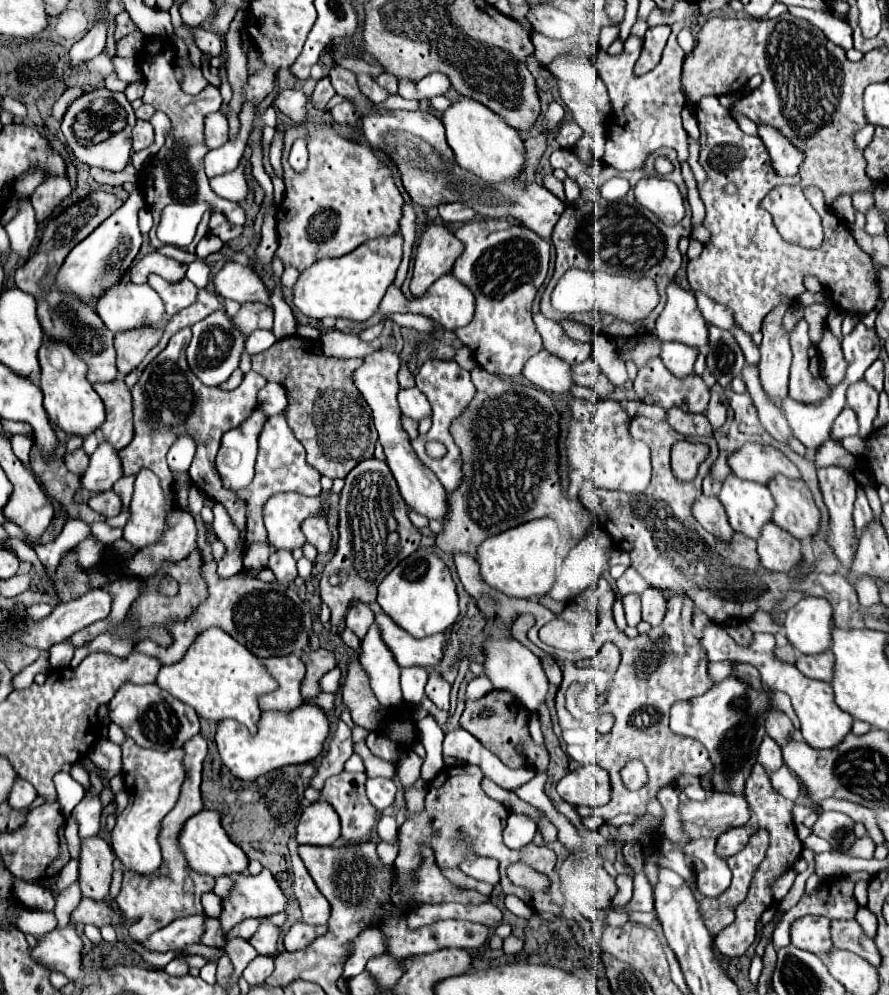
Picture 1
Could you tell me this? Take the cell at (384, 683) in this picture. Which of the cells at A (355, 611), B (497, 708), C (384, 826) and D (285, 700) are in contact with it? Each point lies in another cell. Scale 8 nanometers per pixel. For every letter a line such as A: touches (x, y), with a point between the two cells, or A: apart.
A: touches (367, 631)
B: apart
C: apart
D: apart

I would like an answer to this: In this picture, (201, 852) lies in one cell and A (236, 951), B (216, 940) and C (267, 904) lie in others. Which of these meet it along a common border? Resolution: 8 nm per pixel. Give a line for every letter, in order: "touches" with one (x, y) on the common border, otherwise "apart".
A: apart
B: apart
C: touches (236, 872)

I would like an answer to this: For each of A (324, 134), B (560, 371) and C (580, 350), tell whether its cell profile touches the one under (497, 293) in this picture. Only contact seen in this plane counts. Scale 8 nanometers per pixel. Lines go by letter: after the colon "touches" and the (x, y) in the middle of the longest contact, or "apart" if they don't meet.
A: apart
B: touches (527, 359)
C: touches (537, 331)

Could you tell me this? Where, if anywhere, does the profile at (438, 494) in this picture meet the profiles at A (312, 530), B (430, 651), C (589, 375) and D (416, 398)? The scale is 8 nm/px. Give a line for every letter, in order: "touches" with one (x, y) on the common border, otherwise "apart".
A: apart
B: apart
C: apart
D: touches (398, 402)

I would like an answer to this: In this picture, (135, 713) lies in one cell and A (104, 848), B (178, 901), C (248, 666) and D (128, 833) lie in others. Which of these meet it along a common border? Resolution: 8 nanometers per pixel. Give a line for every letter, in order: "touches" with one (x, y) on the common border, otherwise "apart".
A: apart
B: touches (191, 738)
C: touches (178, 699)
D: touches (151, 748)

